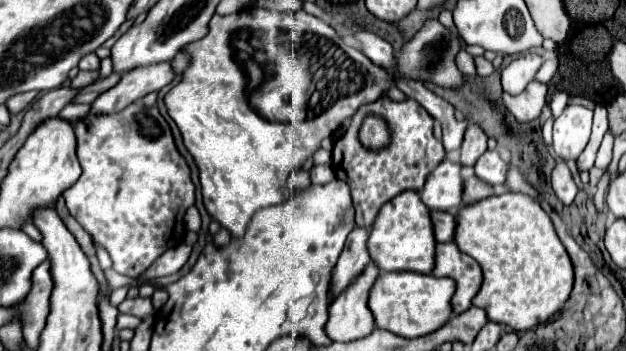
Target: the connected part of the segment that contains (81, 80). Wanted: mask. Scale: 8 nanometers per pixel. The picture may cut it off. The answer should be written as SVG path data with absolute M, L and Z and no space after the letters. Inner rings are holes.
M99 70L95 71L79 71L78 75L72 79L72 87L80 89L82 85L91 85L99 78Z

